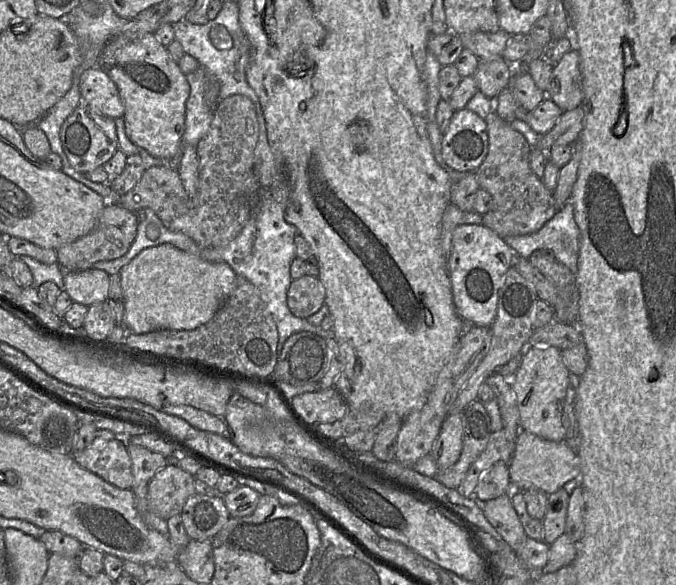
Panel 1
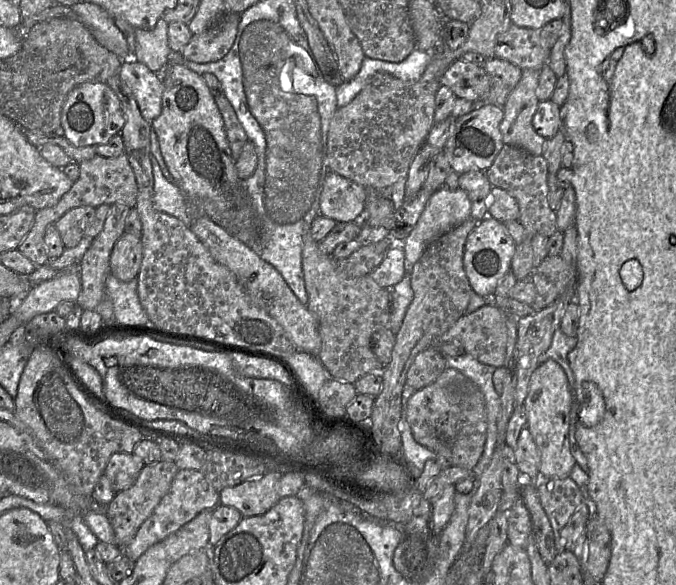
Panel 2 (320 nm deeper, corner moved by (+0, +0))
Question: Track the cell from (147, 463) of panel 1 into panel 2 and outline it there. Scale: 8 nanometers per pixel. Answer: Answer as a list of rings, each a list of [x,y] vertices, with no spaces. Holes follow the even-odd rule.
[[[161,460],[154,464],[145,465],[133,486],[114,495],[104,510],[113,527],[116,545],[125,547],[134,538],[142,523],[152,514],[169,491],[179,470],[174,461]]]

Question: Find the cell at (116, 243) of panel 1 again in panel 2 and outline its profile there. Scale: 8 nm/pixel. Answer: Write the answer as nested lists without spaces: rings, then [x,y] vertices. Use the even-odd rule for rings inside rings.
[[[92,206],[75,207],[54,223],[65,248],[73,248],[79,244],[94,215],[95,208]]]

